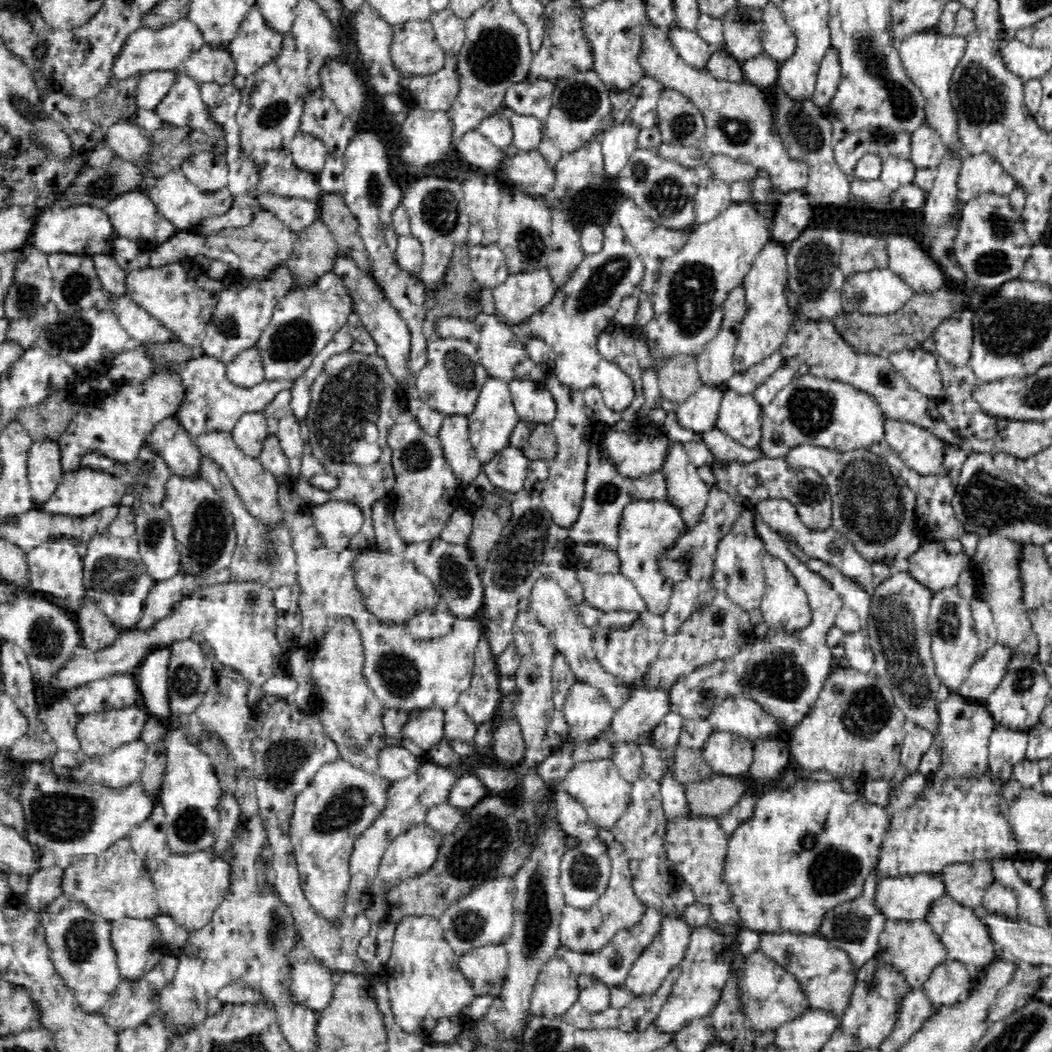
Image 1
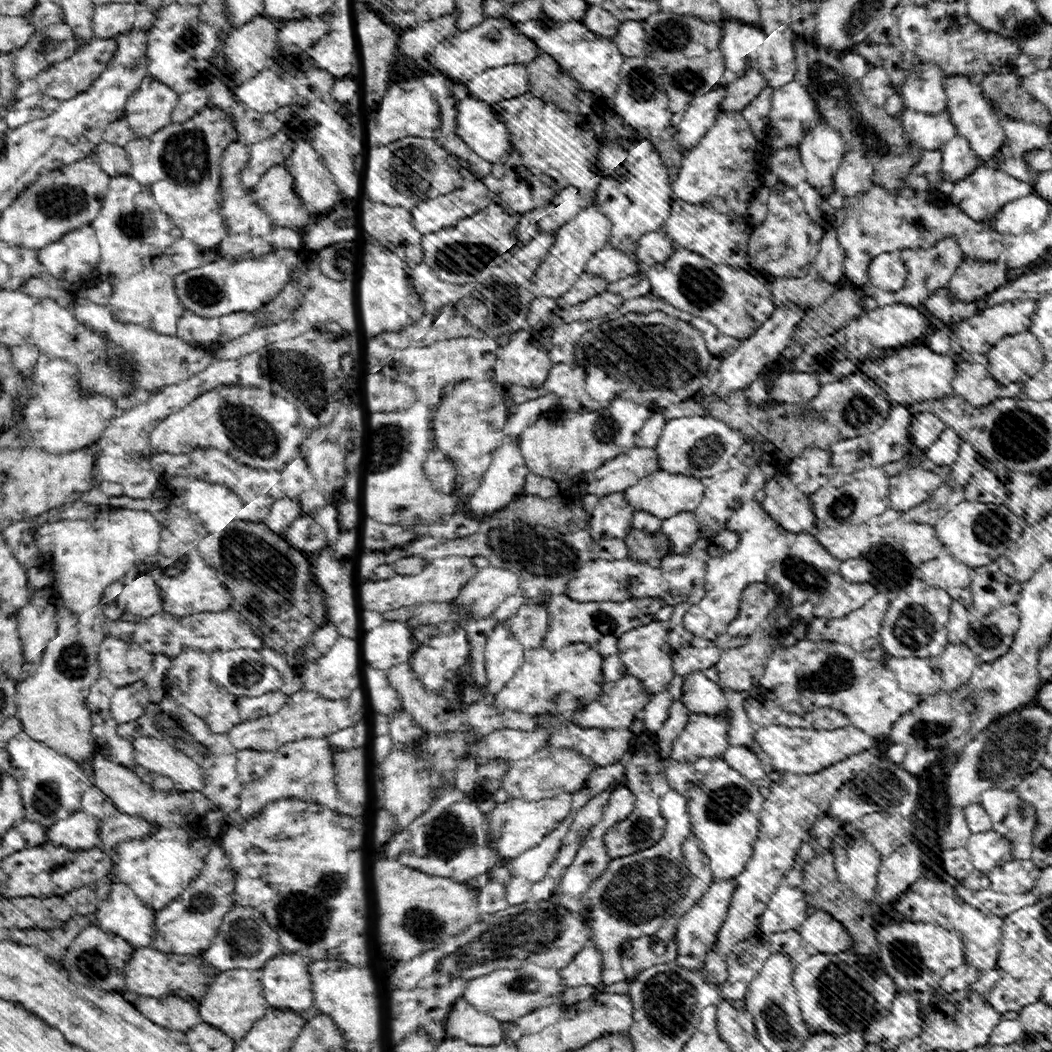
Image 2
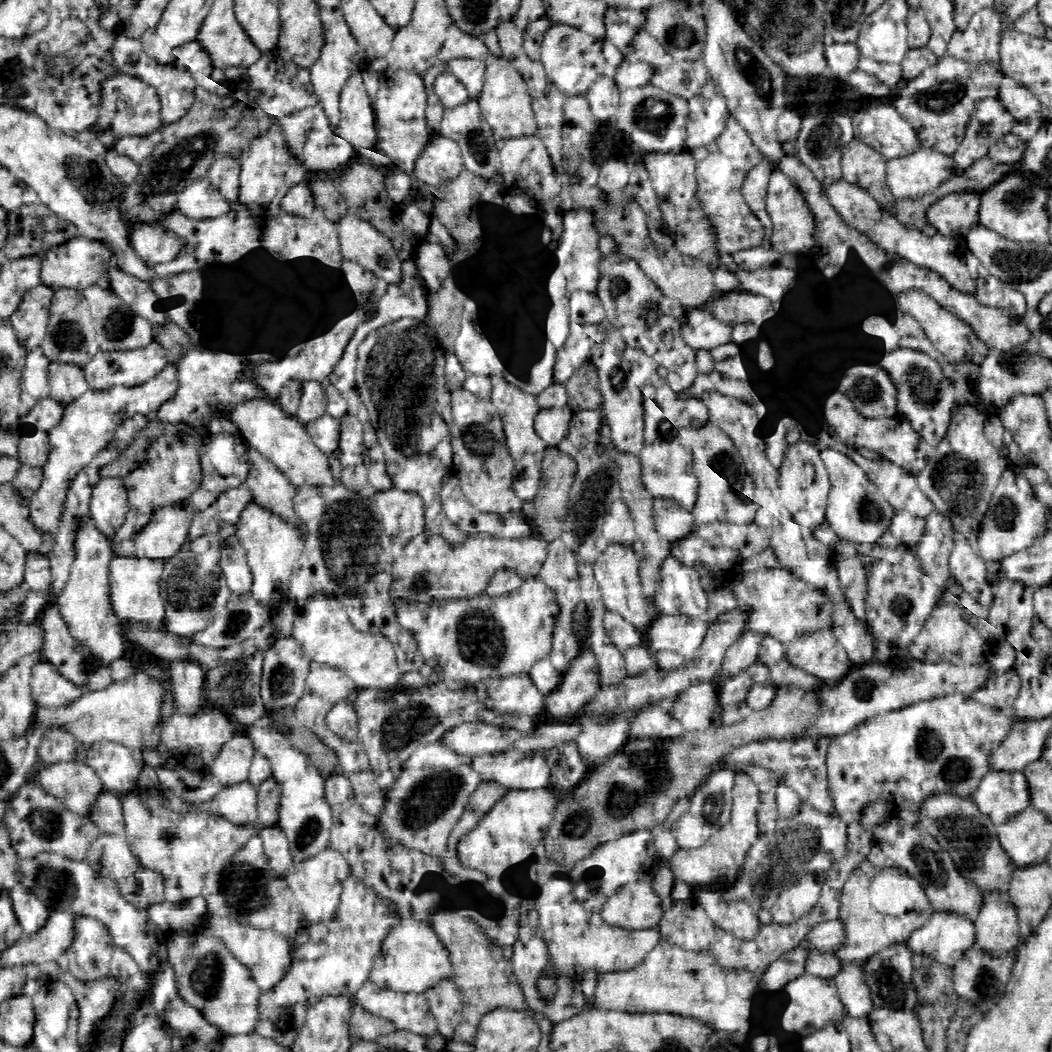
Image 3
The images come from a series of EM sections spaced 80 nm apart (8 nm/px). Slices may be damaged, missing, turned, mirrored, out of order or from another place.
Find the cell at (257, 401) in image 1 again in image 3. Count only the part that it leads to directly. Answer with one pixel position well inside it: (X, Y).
(212, 385)

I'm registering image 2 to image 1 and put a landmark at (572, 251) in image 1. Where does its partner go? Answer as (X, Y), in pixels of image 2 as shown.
(842, 547)

